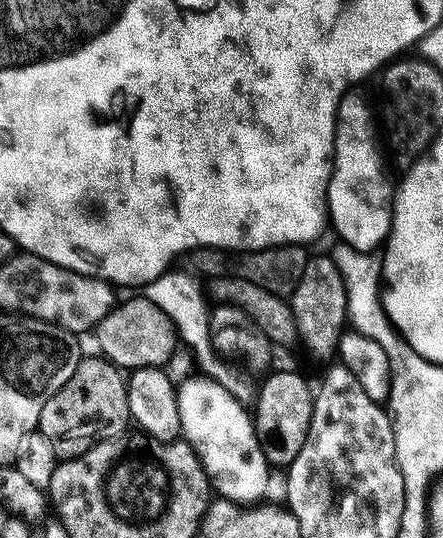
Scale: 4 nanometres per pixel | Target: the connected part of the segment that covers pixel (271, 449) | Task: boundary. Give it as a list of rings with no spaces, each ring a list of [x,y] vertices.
[[[279,370],[269,375],[260,386],[251,419],[260,450],[270,467],[287,468],[299,454],[313,419],[313,397],[312,387],[309,388],[299,373],[291,370]]]

